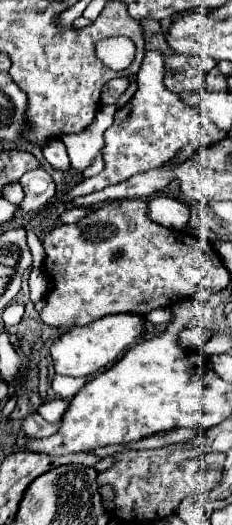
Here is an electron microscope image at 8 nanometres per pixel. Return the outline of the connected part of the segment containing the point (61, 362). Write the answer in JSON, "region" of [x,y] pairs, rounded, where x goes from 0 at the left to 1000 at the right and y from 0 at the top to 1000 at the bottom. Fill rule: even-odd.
{"region":[[[573,596],[461,600],[358,623],[306,623],[280,638],[254,642],[254,650],[220,657],[237,710],[297,714],[297,718],[375,718],[418,710],[435,699],[513,684],[513,676],[539,665],[582,657],[599,638],[616,634],[616,623],[625,623],[625,604],[573,600]]]}

